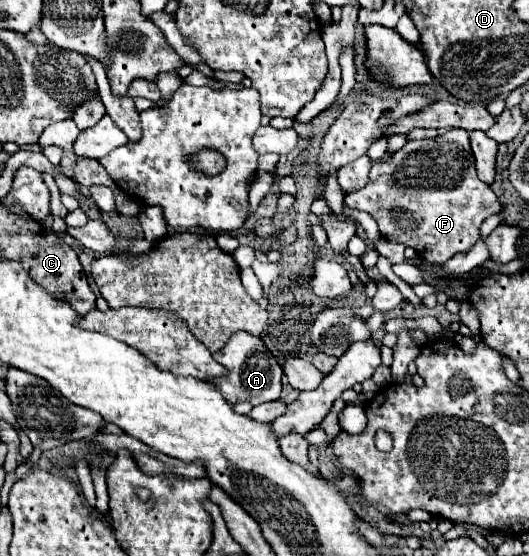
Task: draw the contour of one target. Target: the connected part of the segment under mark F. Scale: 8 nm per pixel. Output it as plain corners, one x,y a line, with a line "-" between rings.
448,129
436,139
406,143
398,153
392,155
392,167
375,167
374,163
369,171
368,185
346,195
344,203
350,209
366,211
378,223
382,237
416,249
432,267
442,267
456,253
468,251
480,239
482,221
488,215
502,211
494,191
476,175
470,137
464,129

